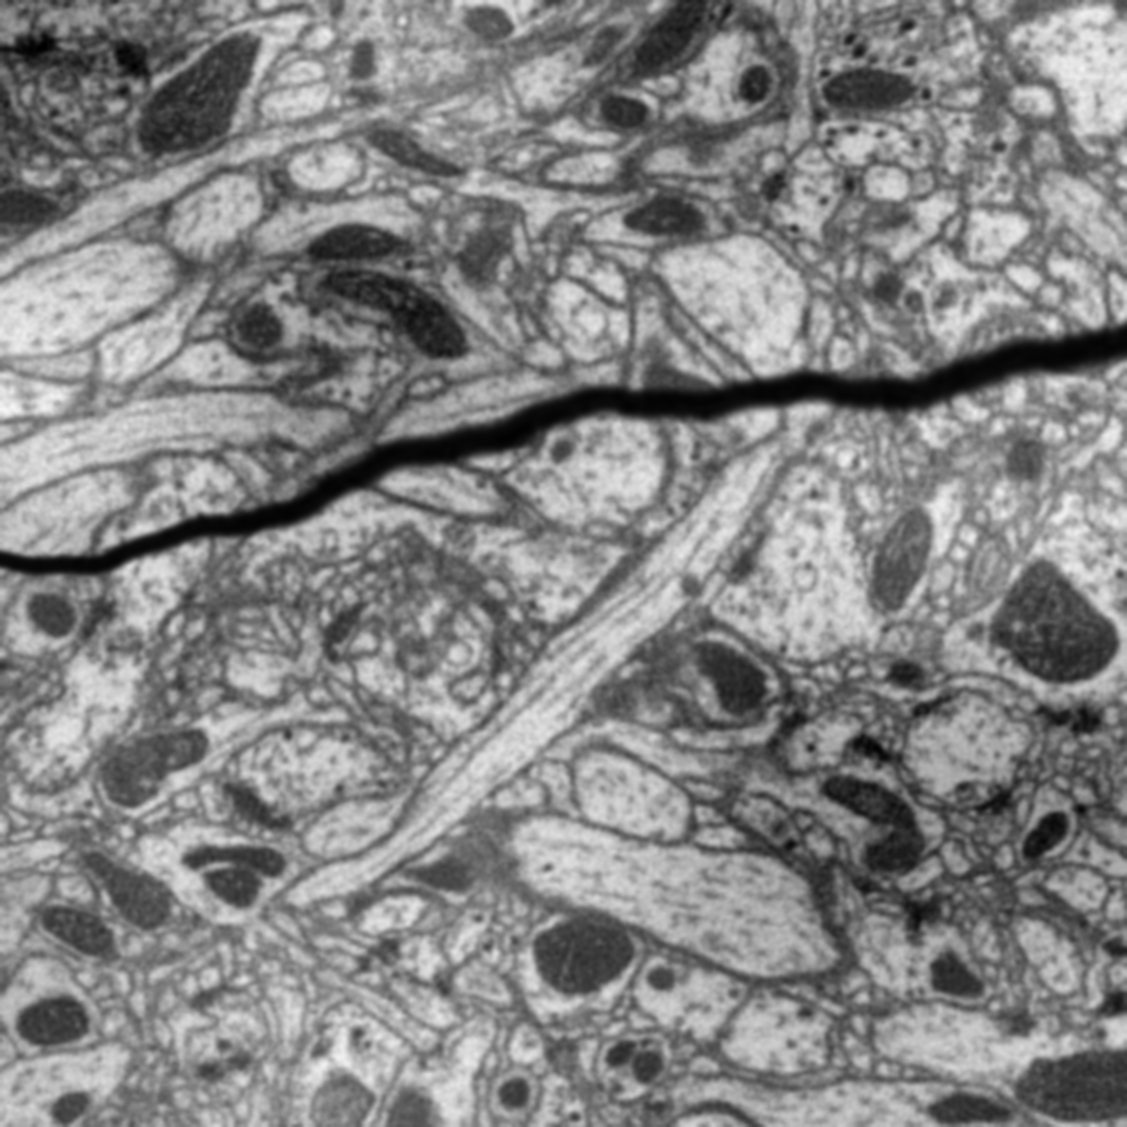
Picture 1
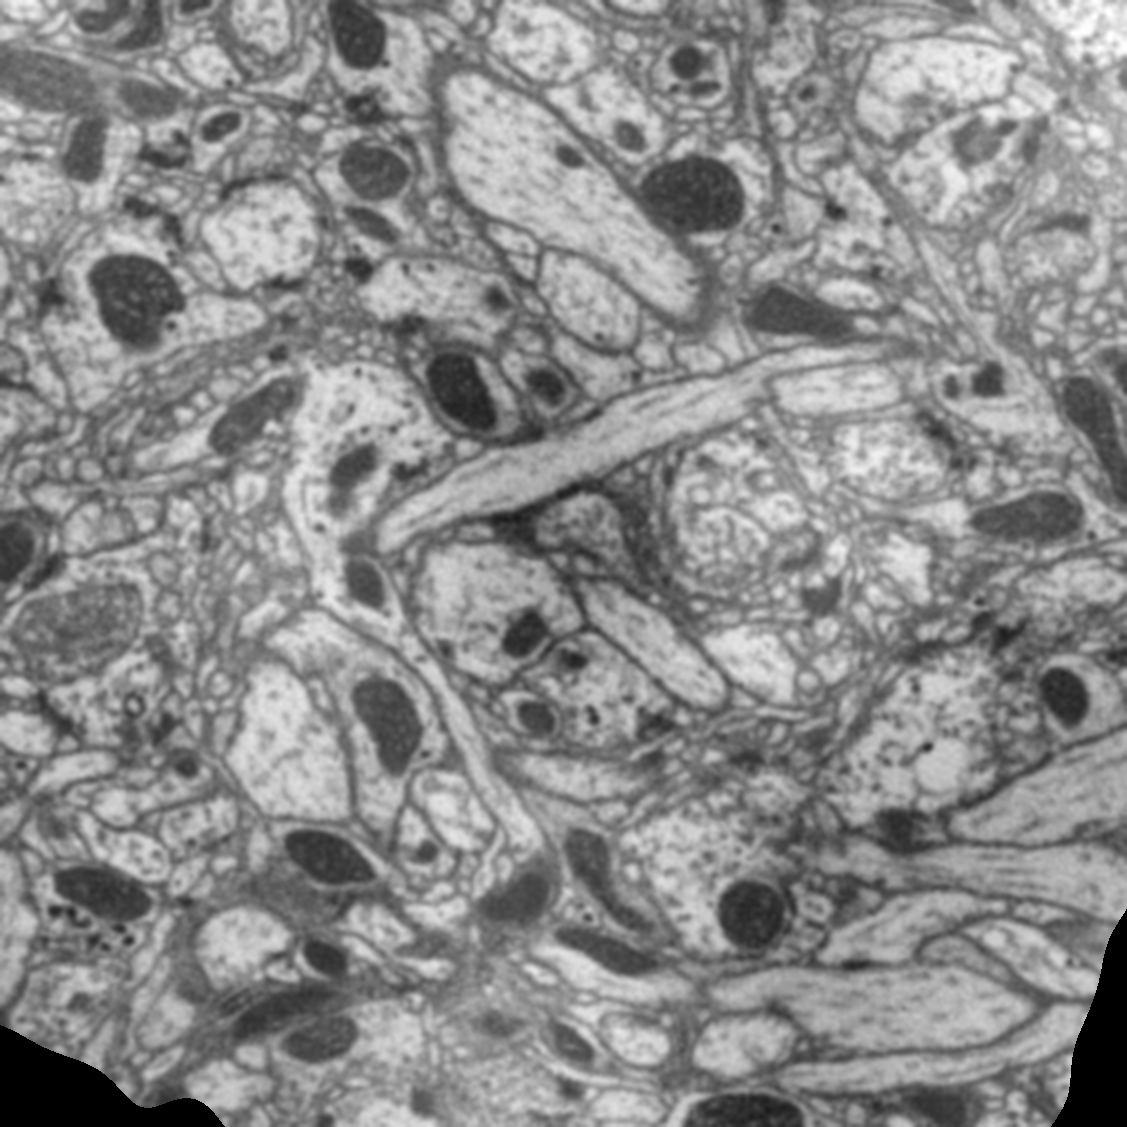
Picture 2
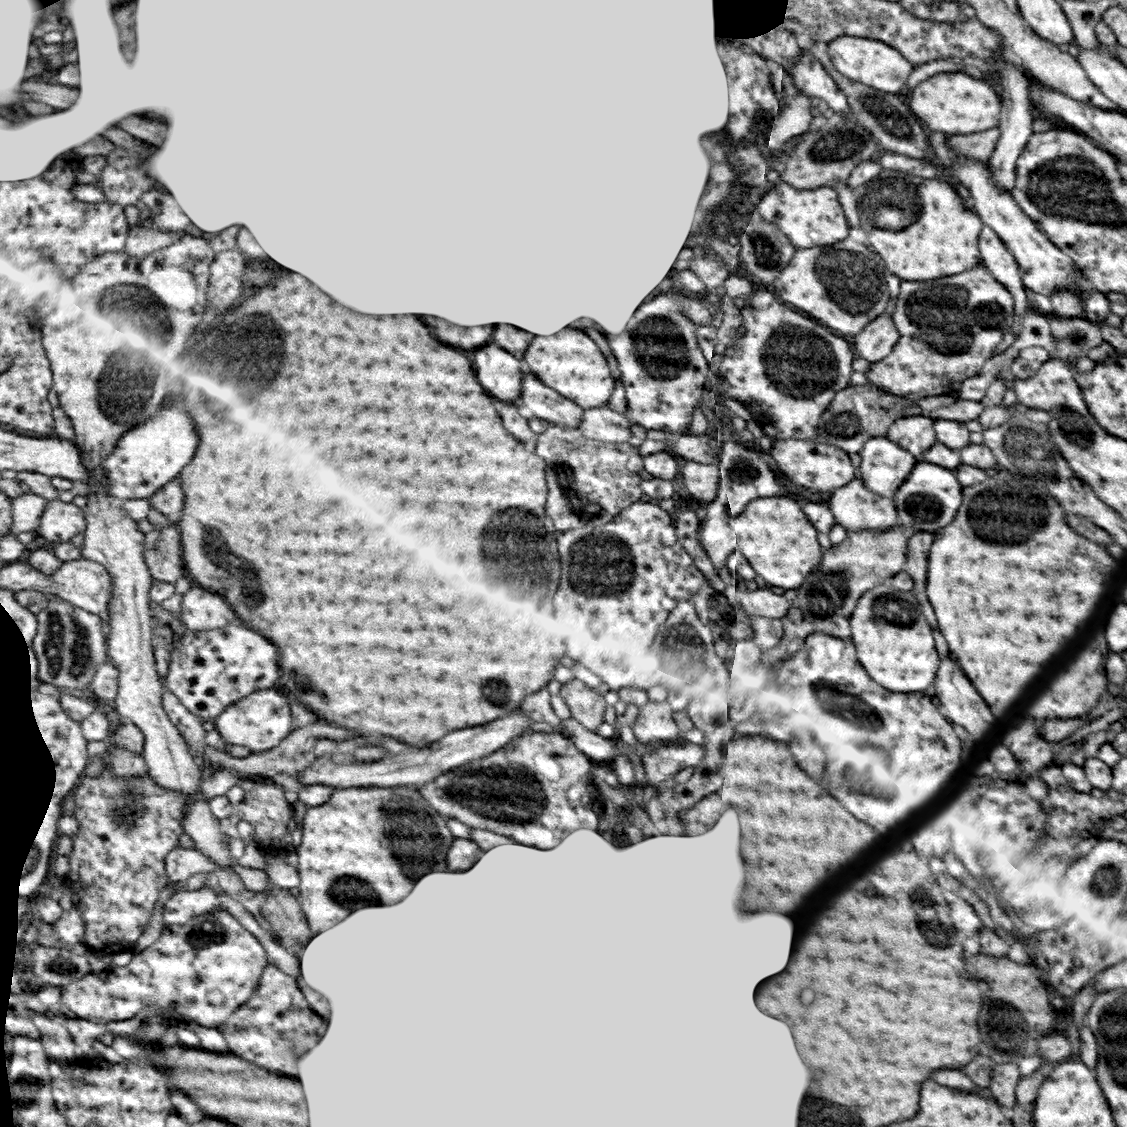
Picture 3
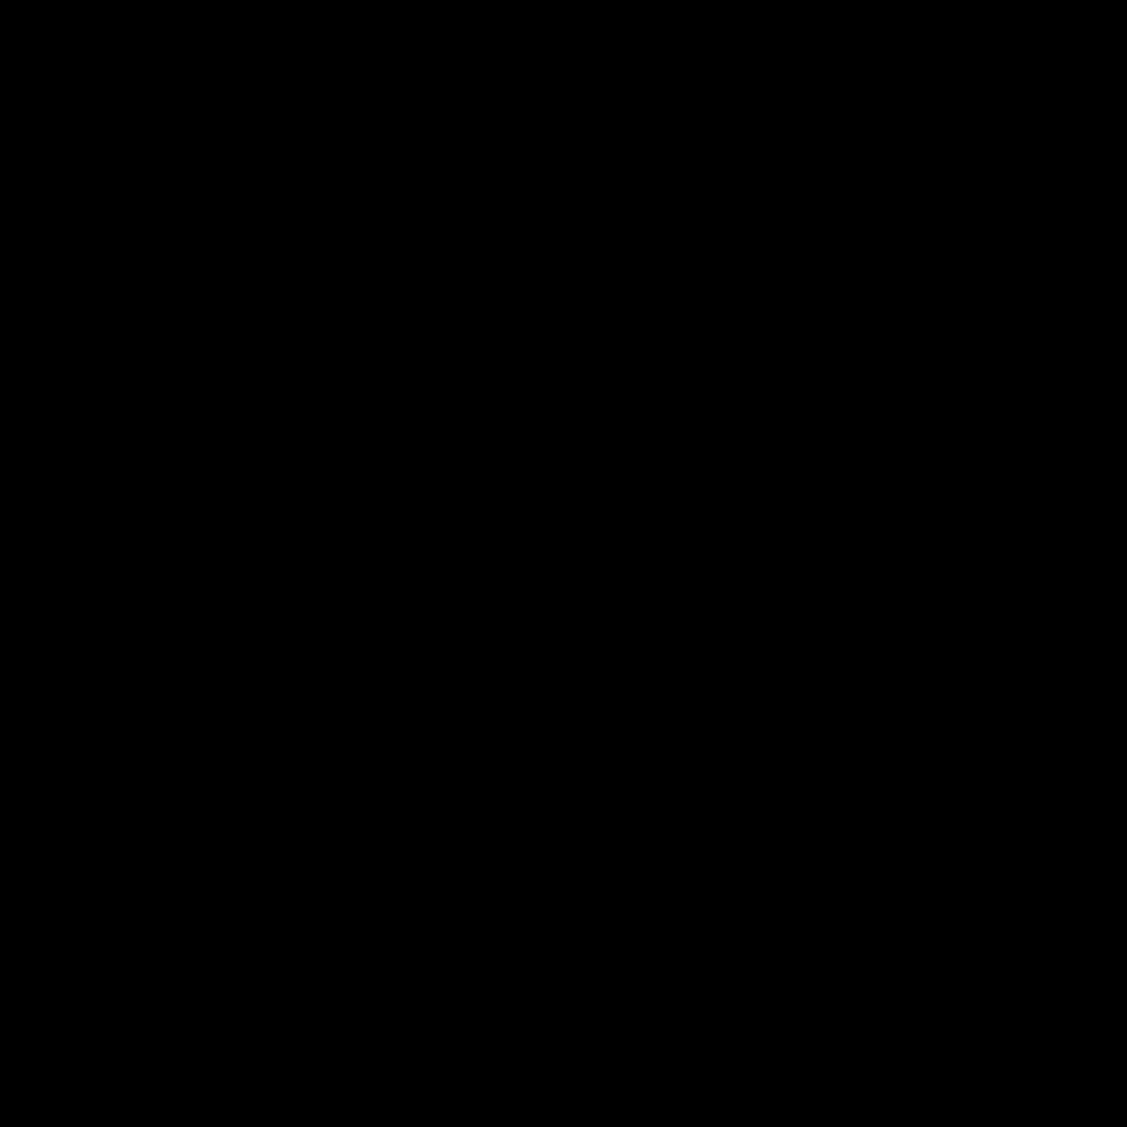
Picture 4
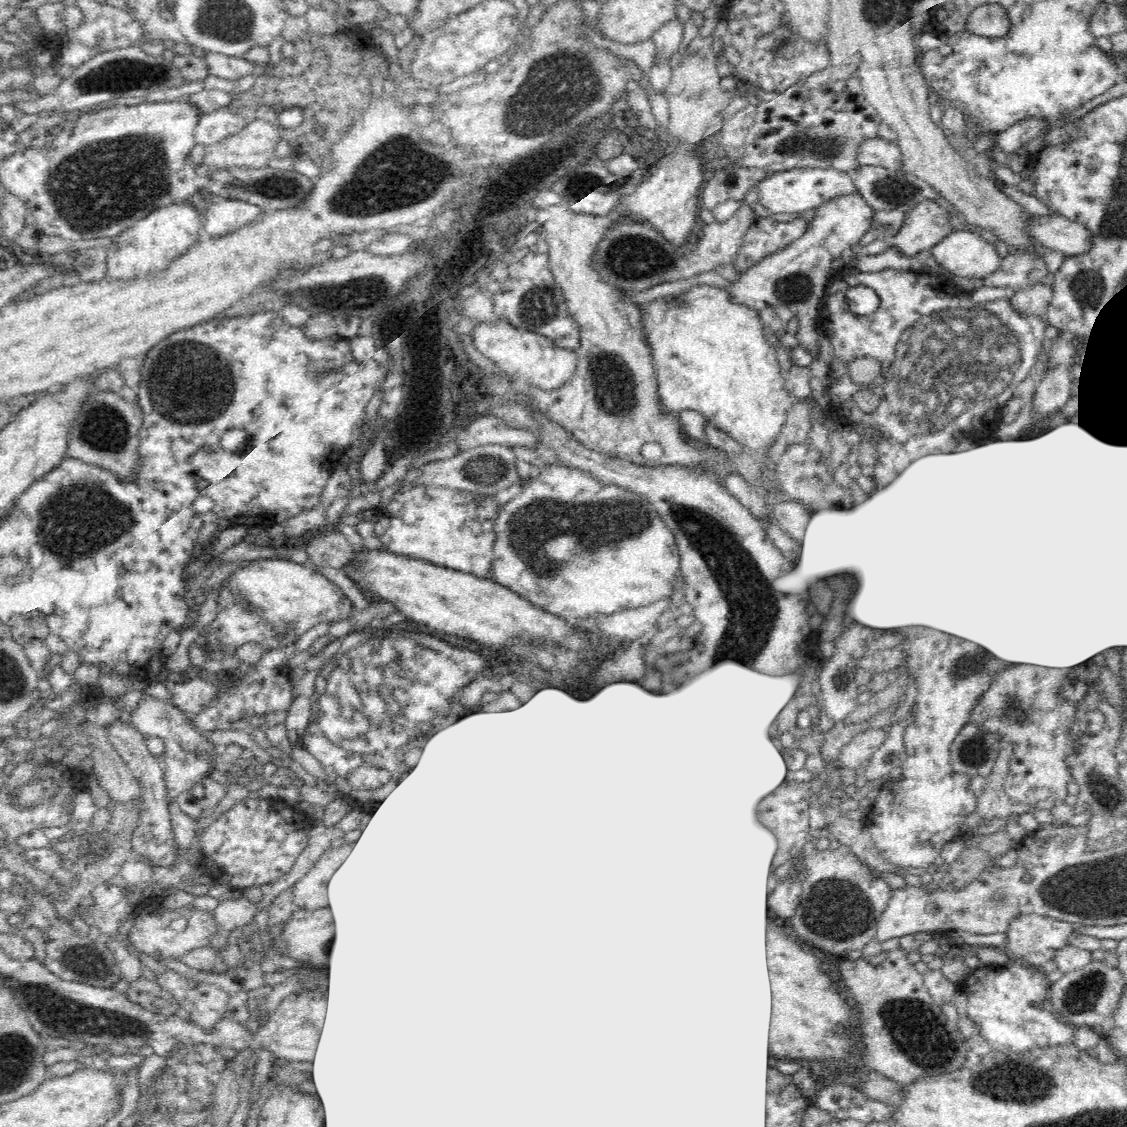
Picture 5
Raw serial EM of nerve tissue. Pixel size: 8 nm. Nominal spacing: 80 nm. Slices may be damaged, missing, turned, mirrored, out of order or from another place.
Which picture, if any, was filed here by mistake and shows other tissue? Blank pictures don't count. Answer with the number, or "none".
3

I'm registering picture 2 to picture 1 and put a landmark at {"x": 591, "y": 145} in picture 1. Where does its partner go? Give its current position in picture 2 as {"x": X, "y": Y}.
{"x": 378, "y": 954}

